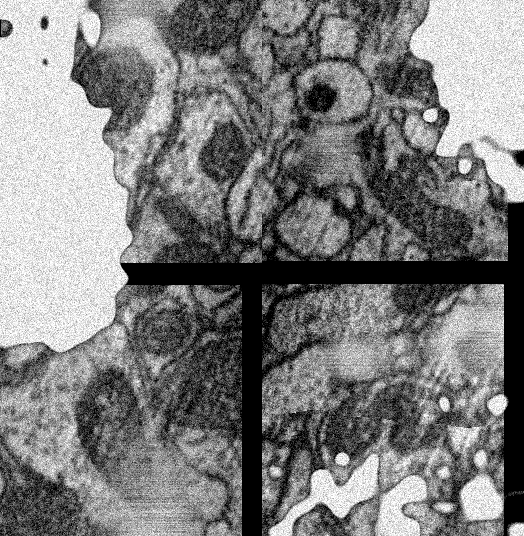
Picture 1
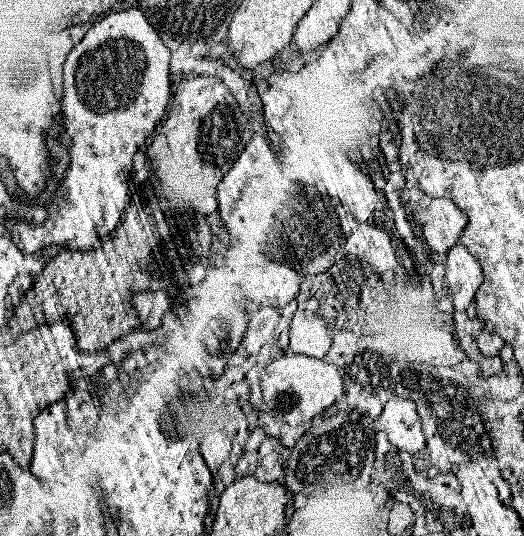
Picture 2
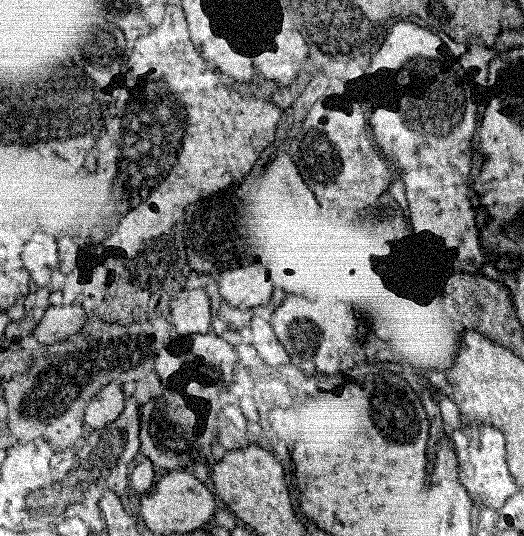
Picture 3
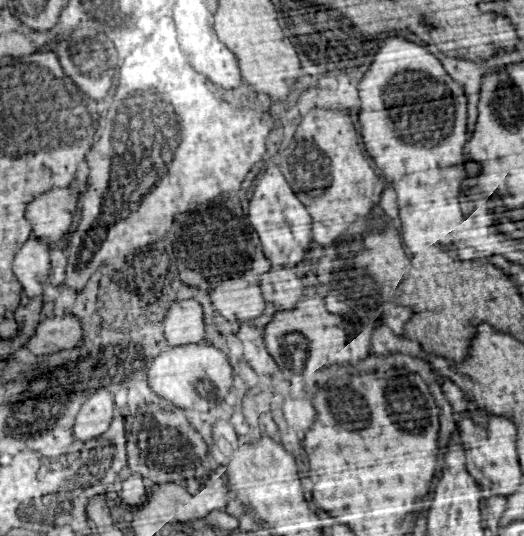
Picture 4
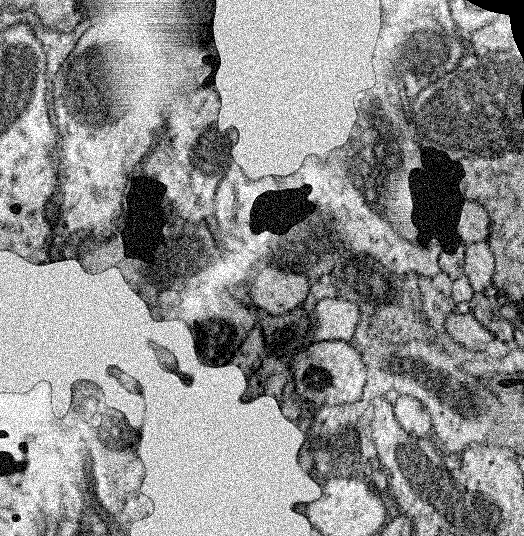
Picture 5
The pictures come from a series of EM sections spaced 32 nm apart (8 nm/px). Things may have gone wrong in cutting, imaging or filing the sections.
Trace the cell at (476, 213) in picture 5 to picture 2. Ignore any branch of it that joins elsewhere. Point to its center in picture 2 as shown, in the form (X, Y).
(441, 222)

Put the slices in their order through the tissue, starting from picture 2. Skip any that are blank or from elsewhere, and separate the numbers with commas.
2, 4, 3, 1, 5

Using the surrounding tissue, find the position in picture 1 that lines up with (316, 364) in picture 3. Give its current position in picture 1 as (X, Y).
(467, 380)

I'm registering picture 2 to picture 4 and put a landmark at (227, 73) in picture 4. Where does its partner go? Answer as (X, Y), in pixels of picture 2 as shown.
(303, 39)

